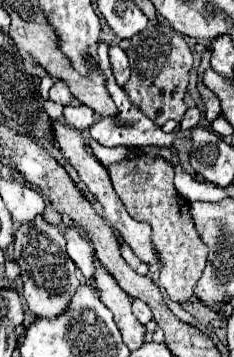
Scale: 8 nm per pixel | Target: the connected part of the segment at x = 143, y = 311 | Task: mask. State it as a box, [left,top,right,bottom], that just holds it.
[132,300,152,324]

